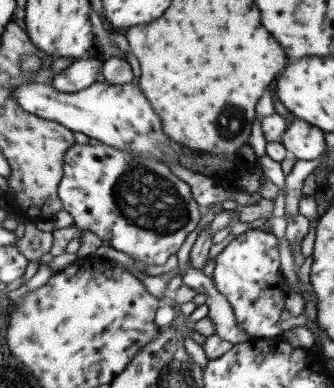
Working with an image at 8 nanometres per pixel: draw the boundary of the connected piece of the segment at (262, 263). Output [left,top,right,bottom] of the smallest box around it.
[211,229,289,340]

